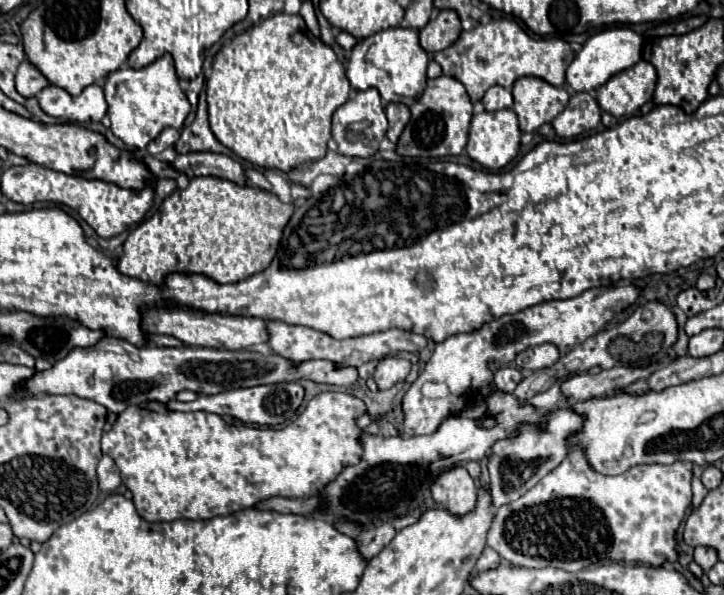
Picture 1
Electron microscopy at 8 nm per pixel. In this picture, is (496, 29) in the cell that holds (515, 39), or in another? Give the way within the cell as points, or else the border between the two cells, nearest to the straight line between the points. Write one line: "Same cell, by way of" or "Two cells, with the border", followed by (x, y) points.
Same cell, by way of (507, 27)

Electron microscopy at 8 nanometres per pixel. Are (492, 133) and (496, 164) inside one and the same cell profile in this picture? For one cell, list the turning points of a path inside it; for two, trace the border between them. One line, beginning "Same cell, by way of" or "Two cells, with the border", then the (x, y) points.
Same cell, by way of (493, 165)

